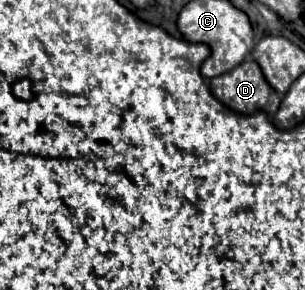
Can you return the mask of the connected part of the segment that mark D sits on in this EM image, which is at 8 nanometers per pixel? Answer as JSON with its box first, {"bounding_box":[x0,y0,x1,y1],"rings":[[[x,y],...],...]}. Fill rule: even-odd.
{"bounding_box":[210,59,280,115],"rings":[[[252,59],[240,63],[228,73],[212,77],[210,89],[220,103],[244,115],[266,109],[270,97],[272,115],[278,111],[280,105],[280,93],[270,87],[270,83],[262,75],[260,65]]]}

